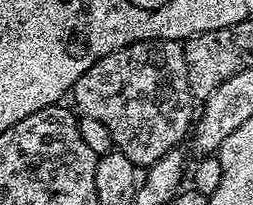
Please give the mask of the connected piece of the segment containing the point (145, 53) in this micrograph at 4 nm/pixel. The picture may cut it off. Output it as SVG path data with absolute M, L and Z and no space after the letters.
M163 40L157 42L132 42L128 46L118 48L114 52L110 52L106 56L102 56L93 66L86 68L86 72L82 72L82 76L78 76L74 87L74 95L76 94L76 102L81 107L83 113L94 116L94 120L102 120L102 124L106 124L106 128L112 137L112 145L117 150L121 150L128 159L133 162L137 168L147 168L152 166L158 160L162 160L162 156L166 156L172 150L177 149L181 145L180 141L189 137L190 131L194 125L194 99L190 92L190 84L186 76L186 56L184 48L180 42L165 42Z

